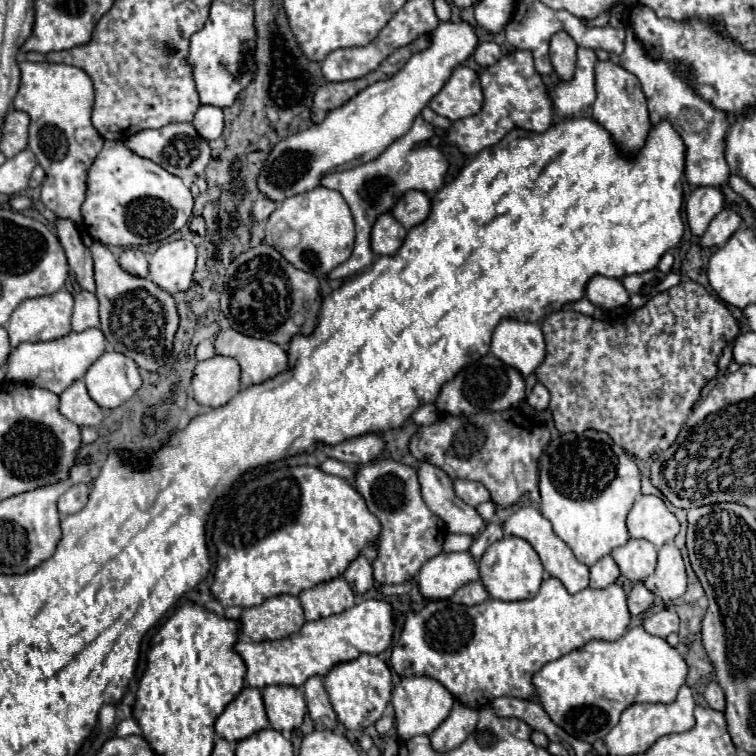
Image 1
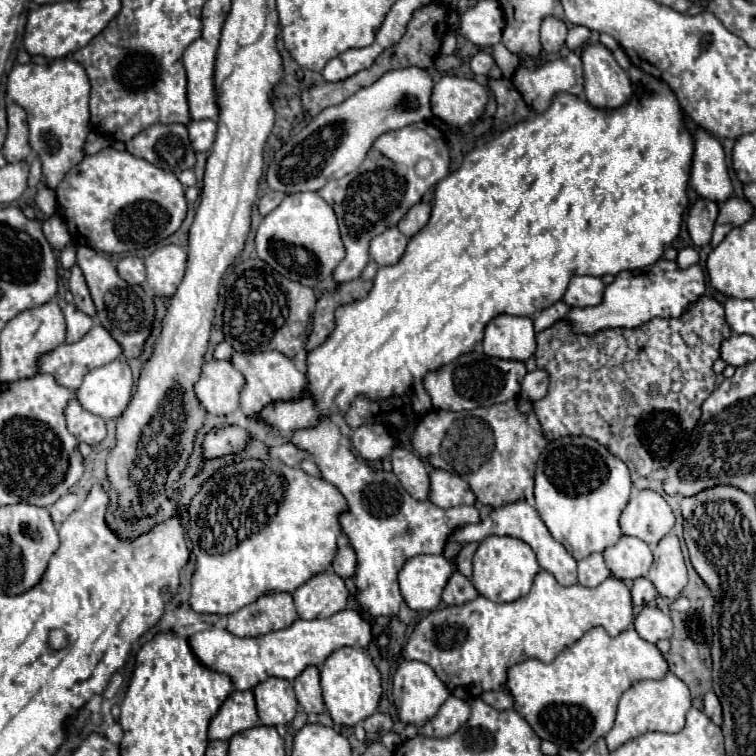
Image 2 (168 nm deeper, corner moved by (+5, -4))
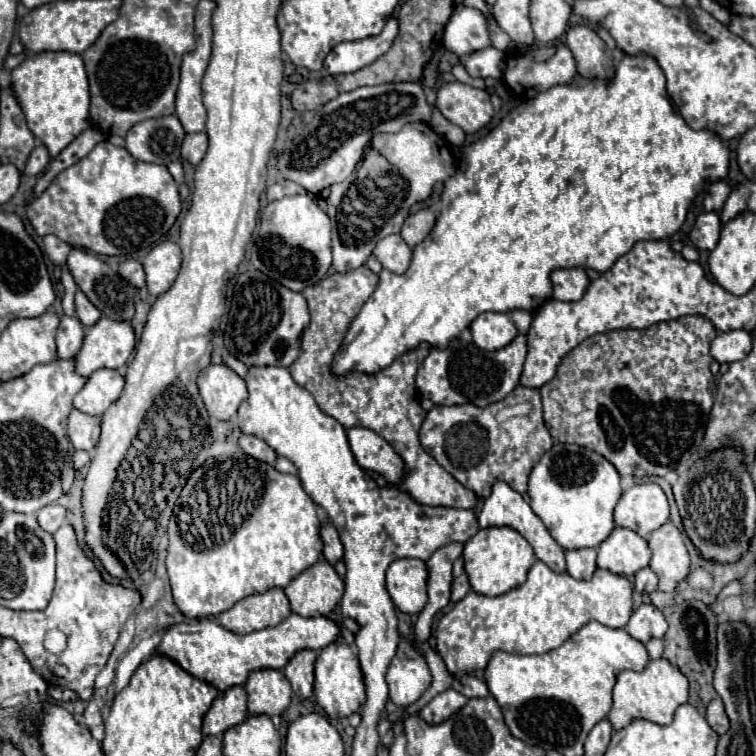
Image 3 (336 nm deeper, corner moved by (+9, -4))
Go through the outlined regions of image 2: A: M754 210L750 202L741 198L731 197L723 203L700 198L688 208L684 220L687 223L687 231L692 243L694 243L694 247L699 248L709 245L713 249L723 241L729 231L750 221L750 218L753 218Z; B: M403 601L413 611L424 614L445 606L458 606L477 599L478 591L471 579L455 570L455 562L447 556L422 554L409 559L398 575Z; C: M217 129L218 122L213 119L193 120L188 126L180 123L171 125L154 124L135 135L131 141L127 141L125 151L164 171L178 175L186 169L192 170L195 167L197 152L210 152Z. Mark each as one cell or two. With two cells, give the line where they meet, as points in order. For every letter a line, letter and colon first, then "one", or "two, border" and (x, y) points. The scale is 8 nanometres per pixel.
A: two, border (720, 203), (714, 224), (709, 244)
B: two, border (455, 570), (446, 581), (441, 593), (443, 604)
C: two, border (187, 126), (191, 147), (196, 152)

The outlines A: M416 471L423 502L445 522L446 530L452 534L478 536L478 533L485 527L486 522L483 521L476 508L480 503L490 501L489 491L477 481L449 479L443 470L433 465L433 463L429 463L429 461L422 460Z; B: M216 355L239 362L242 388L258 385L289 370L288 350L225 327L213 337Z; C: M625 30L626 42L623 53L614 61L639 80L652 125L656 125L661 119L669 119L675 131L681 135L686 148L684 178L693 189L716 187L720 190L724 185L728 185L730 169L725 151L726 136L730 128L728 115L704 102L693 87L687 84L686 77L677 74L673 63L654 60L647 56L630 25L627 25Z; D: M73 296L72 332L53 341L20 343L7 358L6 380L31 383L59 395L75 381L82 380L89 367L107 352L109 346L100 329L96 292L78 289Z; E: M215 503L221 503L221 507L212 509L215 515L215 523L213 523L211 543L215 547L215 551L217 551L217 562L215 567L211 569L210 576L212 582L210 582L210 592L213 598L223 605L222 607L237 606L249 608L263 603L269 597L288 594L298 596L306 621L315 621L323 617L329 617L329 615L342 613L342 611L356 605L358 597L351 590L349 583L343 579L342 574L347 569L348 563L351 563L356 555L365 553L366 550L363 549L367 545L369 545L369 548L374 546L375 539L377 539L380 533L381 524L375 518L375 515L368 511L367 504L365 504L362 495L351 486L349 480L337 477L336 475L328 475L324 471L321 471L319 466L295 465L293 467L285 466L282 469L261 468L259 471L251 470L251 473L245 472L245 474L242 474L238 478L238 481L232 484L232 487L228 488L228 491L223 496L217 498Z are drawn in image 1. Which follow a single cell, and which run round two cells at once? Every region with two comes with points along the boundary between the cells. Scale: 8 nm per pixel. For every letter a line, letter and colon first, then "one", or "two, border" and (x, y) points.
A: two, border (453, 480), (453, 491), (463, 501), (475, 508)
B: one
C: one
D: two, border (99, 328), (92, 327), (72, 332)
E: two, border (341, 576), (335, 576), (329, 580), (314, 584), (303, 589), (298, 595)

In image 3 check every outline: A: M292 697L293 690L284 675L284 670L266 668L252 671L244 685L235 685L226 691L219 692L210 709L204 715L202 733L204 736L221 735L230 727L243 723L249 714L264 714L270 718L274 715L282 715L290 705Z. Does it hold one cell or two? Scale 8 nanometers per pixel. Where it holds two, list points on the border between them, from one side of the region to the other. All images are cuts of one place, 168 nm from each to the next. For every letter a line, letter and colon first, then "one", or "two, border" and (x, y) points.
A: two, border (243, 685), (246, 692), (246, 707), (249, 713)

